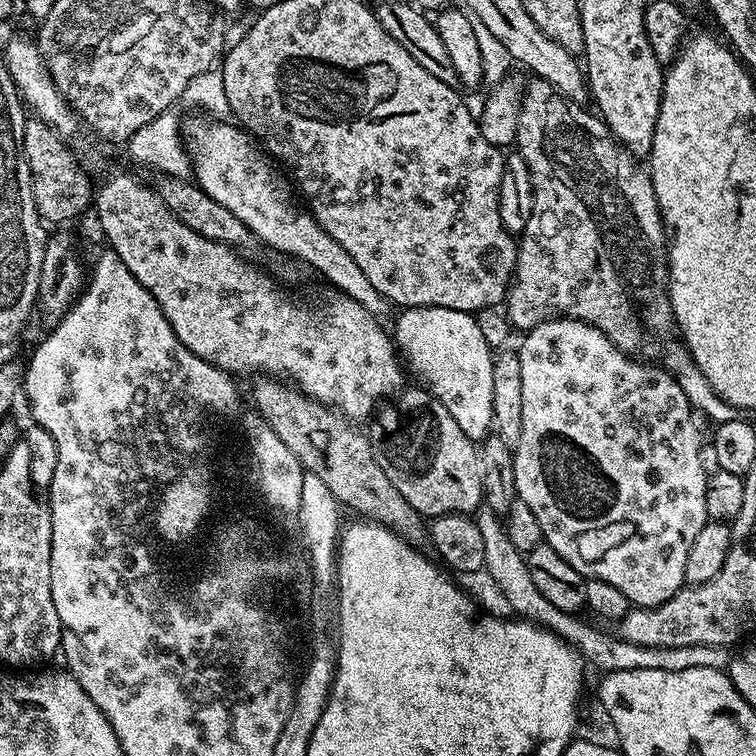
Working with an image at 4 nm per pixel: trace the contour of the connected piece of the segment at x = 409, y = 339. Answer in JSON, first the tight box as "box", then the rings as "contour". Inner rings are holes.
{"box":[394,306,494,442],"contour":[[[418,306],[417,308],[406,308],[399,313],[401,316],[396,320],[396,332],[394,331],[394,343],[398,349],[399,355],[402,357],[403,363],[406,365],[407,371],[417,376],[419,383],[427,390],[431,396],[438,398],[438,402],[442,402],[442,406],[446,406],[446,410],[450,410],[450,418],[454,418],[454,422],[458,422],[462,434],[466,434],[466,438],[470,438],[474,442],[480,442],[489,435],[492,428],[492,411],[494,410],[494,349],[487,344],[486,339],[482,336],[481,330],[478,328],[478,322],[475,315],[471,312],[463,312],[462,310],[446,310],[442,306]]]}

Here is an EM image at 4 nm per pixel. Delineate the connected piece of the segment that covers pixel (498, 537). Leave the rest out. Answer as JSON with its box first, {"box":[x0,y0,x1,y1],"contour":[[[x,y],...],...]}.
{"box":[474,506,730,673],"contour":[[[487,506],[476,509],[474,519],[478,531],[482,534],[486,549],[486,562],[483,571],[488,572],[492,584],[504,595],[504,600],[513,608],[517,617],[530,621],[532,624],[541,624],[551,632],[557,632],[568,645],[580,655],[585,665],[597,668],[597,673],[617,672],[618,670],[690,670],[691,668],[719,668],[727,669],[730,663],[728,648],[718,646],[682,646],[681,648],[651,648],[641,644],[626,642],[618,634],[612,636],[608,632],[599,632],[592,624],[579,620],[579,615],[558,610],[540,591],[534,587],[530,575],[530,566],[525,553],[520,552],[508,538],[505,525],[501,517]]]}

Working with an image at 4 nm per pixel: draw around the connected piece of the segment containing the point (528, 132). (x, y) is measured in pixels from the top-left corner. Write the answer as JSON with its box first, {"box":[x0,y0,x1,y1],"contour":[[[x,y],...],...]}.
{"box":[506,78,677,362],"contour":[[[535,78],[529,81],[524,84],[524,97],[520,102],[515,147],[529,167],[533,188],[533,210],[523,232],[518,236],[516,270],[512,273],[512,282],[506,293],[508,323],[513,329],[527,330],[538,326],[544,320],[568,316],[571,320],[581,320],[602,330],[602,334],[606,334],[606,338],[610,338],[610,342],[614,342],[614,346],[618,346],[618,350],[622,350],[627,356],[634,356],[645,362],[659,361],[664,349],[673,343],[677,326],[668,297],[668,246],[664,239],[664,222],[660,219],[660,207],[654,194],[651,175],[643,167],[640,169],[636,165],[639,163],[629,152],[621,149],[616,137],[595,111],[587,112],[589,109],[585,105],[576,104],[558,94],[558,90],[550,86],[550,82]]]}

